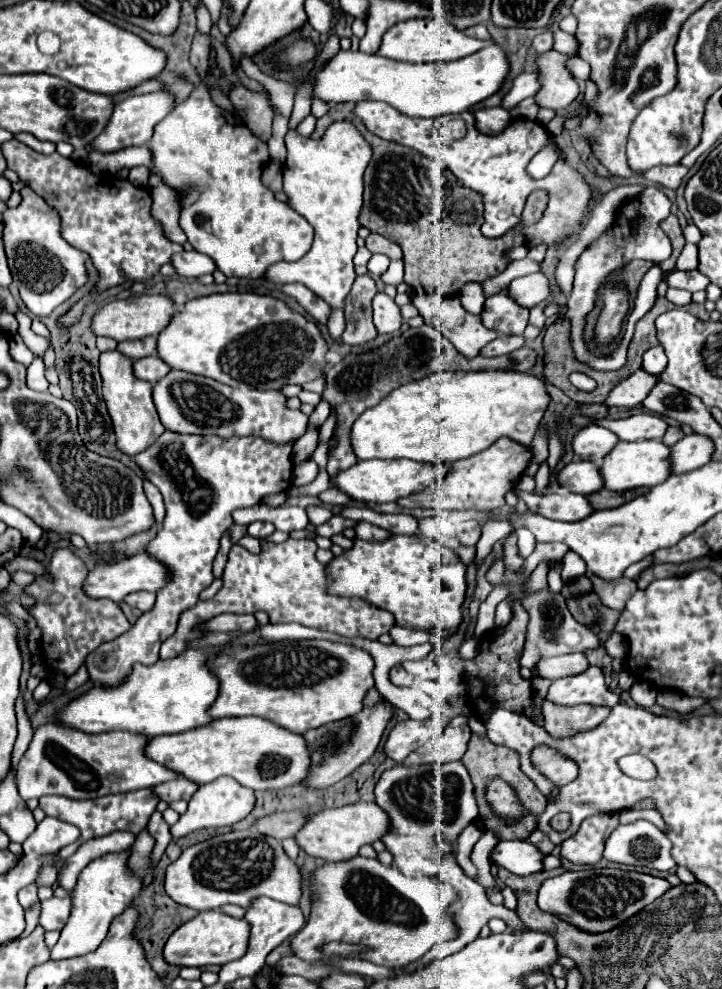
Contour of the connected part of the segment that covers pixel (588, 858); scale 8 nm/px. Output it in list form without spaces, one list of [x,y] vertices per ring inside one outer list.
[[[592,815],[582,821],[580,829],[560,847],[560,857],[578,863],[594,865],[602,859],[604,841],[618,827],[618,815]]]

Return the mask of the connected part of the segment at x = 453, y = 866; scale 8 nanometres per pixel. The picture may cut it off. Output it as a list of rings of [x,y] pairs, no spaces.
[[[460,761],[444,763],[444,765],[394,765],[382,773],[374,789],[376,803],[388,813],[390,831],[382,837],[386,849],[394,855],[394,865],[404,875],[434,875],[444,883],[452,883],[458,891],[458,901],[452,905],[452,915],[458,921],[460,935],[454,941],[438,943],[416,963],[404,967],[406,973],[416,971],[418,967],[428,965],[430,961],[448,957],[452,953],[462,951],[468,943],[472,943],[480,929],[492,919],[500,917],[512,933],[524,933],[528,927],[522,923],[516,911],[510,911],[502,905],[492,905],[486,897],[486,891],[468,877],[456,863],[456,853],[440,855],[436,849],[436,841],[440,833],[446,833],[450,843],[456,843],[458,835],[478,817],[478,807],[474,799],[474,787],[466,767]]]

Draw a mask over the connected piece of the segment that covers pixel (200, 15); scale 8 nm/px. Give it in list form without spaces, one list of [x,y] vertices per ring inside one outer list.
[[[200,2],[195,10],[197,18],[197,29],[202,34],[210,34],[212,21],[210,13],[203,2]]]

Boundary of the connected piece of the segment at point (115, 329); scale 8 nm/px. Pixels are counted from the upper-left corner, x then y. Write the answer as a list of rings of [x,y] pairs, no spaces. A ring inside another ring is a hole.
[[[140,295],[140,297],[128,297],[122,301],[110,301],[100,311],[94,313],[90,329],[96,337],[112,337],[116,341],[126,339],[144,339],[148,335],[158,335],[166,325],[168,319],[174,313],[174,303],[164,295]]]

